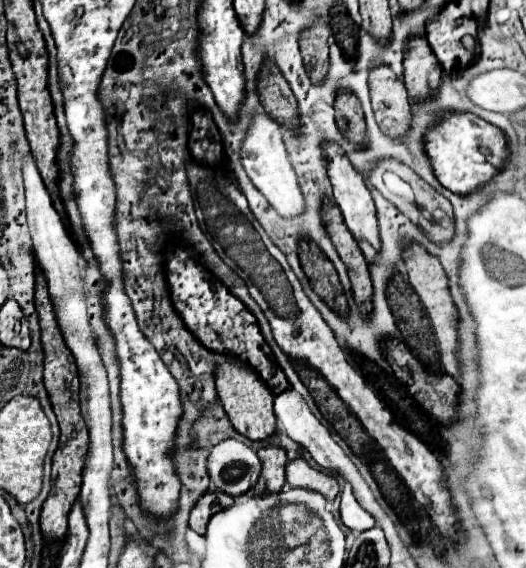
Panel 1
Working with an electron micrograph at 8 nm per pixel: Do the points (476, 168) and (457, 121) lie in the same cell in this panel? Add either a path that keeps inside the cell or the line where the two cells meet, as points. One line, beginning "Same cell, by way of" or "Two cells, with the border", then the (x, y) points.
Same cell, by way of (462, 163)

